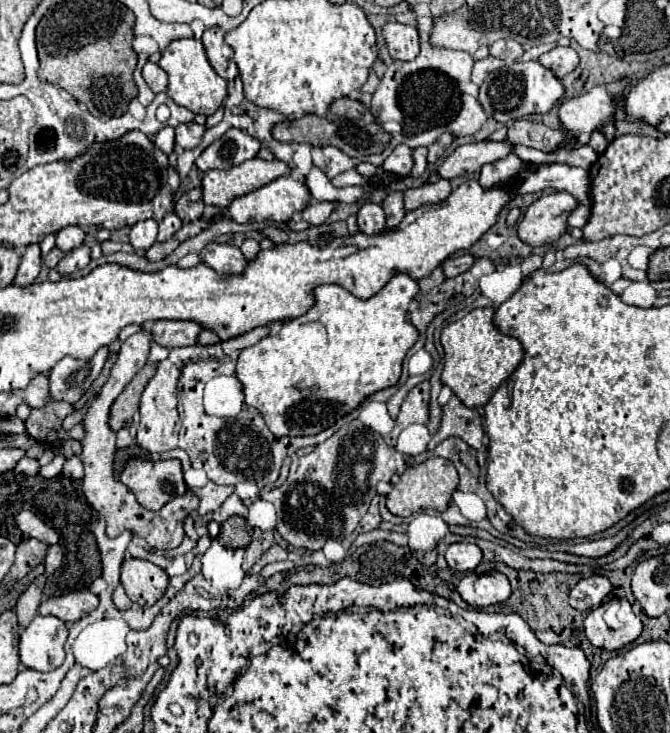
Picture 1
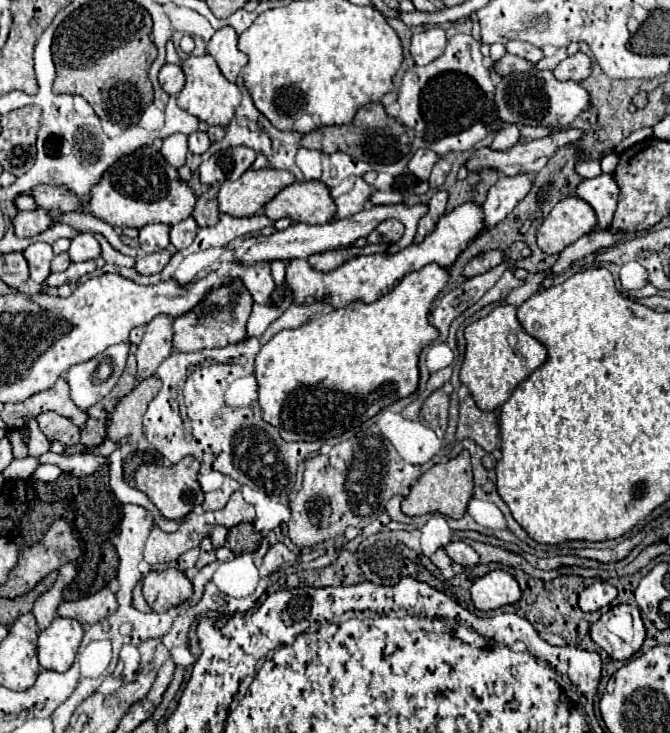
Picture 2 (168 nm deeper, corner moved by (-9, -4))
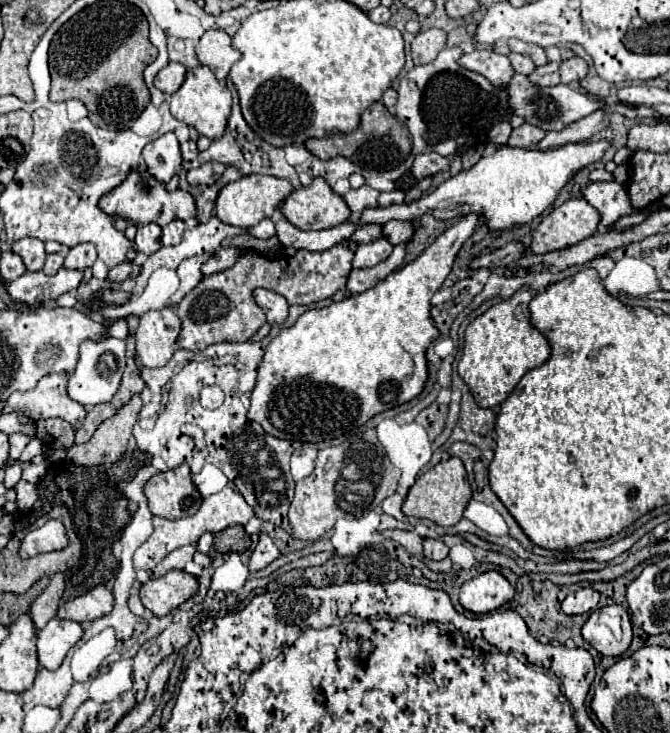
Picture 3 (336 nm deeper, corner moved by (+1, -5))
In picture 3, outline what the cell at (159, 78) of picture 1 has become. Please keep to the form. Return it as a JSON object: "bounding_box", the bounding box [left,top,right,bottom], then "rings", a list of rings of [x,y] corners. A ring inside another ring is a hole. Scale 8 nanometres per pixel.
{"bounding_box":[154,62,186,94],"rings":[[[170,62],[168,66],[164,66],[156,78],[154,78],[154,86],[158,90],[162,90],[164,94],[174,94],[182,82],[184,82],[184,74],[186,74],[186,68],[178,62]]]}

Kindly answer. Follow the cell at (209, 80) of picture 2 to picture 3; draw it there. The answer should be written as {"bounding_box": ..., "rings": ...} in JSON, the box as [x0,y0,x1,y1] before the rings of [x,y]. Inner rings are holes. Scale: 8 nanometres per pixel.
{"bounding_box":[170,66,232,140],"rings":[[[208,66],[188,68],[184,84],[170,96],[172,116],[186,122],[188,126],[194,126],[198,130],[198,134],[208,136],[210,140],[216,140],[216,138],[220,138],[220,134],[224,134],[230,106],[232,106],[230,90],[216,80],[214,72]]]}

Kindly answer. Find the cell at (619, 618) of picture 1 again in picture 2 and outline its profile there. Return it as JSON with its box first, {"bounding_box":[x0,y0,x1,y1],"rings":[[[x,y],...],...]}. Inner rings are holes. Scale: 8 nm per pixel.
{"bounding_box":[590,605,646,661],"rings":[[[616,605],[590,625],[590,635],[612,659],[624,661],[642,647],[646,631],[636,607]]]}

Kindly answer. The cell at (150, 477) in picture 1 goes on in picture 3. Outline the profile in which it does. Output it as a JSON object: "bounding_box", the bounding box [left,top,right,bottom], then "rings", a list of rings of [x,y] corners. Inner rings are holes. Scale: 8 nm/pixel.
{"bounding_box":[144,464,202,520],"rings":[[[188,464],[154,474],[144,484],[144,494],[148,498],[150,512],[168,520],[196,514],[202,502],[202,496],[190,478]]]}

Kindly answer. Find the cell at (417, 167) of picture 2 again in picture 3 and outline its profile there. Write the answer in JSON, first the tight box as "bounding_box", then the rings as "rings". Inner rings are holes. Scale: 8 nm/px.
{"bounding_box":[412,152,448,180],"rings":[[[428,152],[428,154],[418,154],[414,158],[412,164],[412,174],[416,176],[416,180],[422,180],[424,176],[432,176],[438,174],[442,170],[448,168],[448,160],[436,152]]]}

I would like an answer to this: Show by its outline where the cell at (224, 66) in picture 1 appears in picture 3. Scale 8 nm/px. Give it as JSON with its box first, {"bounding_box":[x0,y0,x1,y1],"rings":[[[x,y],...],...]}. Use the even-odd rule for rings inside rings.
{"bounding_box":[196,30,240,82],"rings":[[[224,30],[204,32],[196,46],[196,56],[200,64],[208,66],[220,82],[226,80],[232,64],[240,60],[240,52],[232,48],[232,38]]]}

